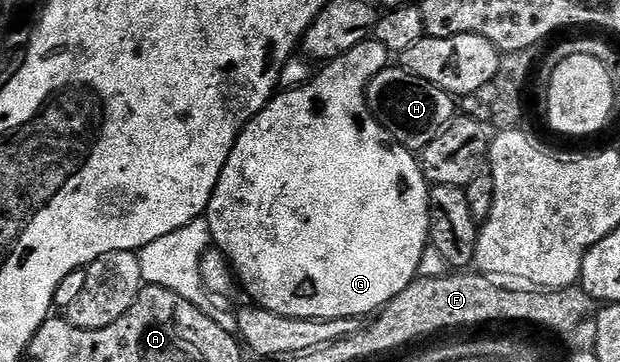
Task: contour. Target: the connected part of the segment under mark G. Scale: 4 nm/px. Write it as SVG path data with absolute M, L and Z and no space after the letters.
M373 37L361 41L361 45L353 45L353 49L349 49L349 53L345 53L341 57L337 57L333 62L326 64L322 68L323 72L316 74L305 84L304 87L298 87L292 91L285 91L276 94L266 107L255 114L249 122L243 126L243 132L237 137L237 141L233 145L233 149L229 153L229 161L225 161L225 165L221 169L221 177L217 181L217 185L211 194L211 200L205 212L205 218L209 229L211 230L212 244L221 253L225 253L225 257L231 263L231 270L235 272L238 282L252 295L254 302L258 306L269 309L273 313L277 313L281 317L293 317L294 319L358 319L360 317L371 317L383 310L388 303L392 303L395 298L403 292L410 283L414 283L420 274L419 266L423 263L423 254L429 251L429 240L431 238L431 193L427 179L423 175L423 171L419 168L418 158L406 147L402 147L396 139L391 138L391 134L386 131L380 123L375 120L373 113L367 104L367 86L369 81L373 81L373 77L377 77L377 73L381 73L392 62L393 55L385 49L385 45L381 45L381 41L377 41Z

